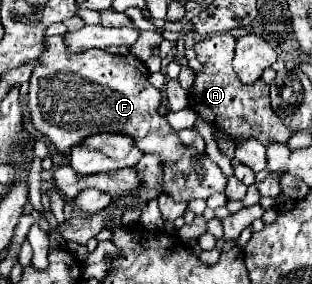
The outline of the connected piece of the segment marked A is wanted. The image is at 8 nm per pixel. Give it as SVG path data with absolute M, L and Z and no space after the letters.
M231 32L209 36L205 40L199 40L193 46L193 50L197 54L195 58L201 62L203 68L195 74L193 88L187 96L189 108L193 108L193 112L199 118L213 124L217 130L223 130L233 142L255 138L263 146L271 142L287 144L287 140L293 136L293 130L287 128L273 112L269 104L269 86L263 80L257 80L253 84L243 84L239 76L233 72L231 60L235 52L235 36Z

